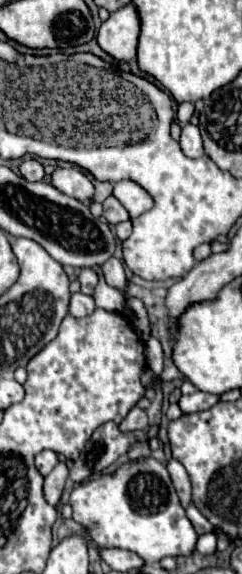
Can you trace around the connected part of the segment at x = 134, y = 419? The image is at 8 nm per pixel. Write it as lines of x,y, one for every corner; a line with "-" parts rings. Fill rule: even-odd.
131,408
127,418
119,424
121,432
133,432
133,430
143,430
147,428
147,414
141,408

